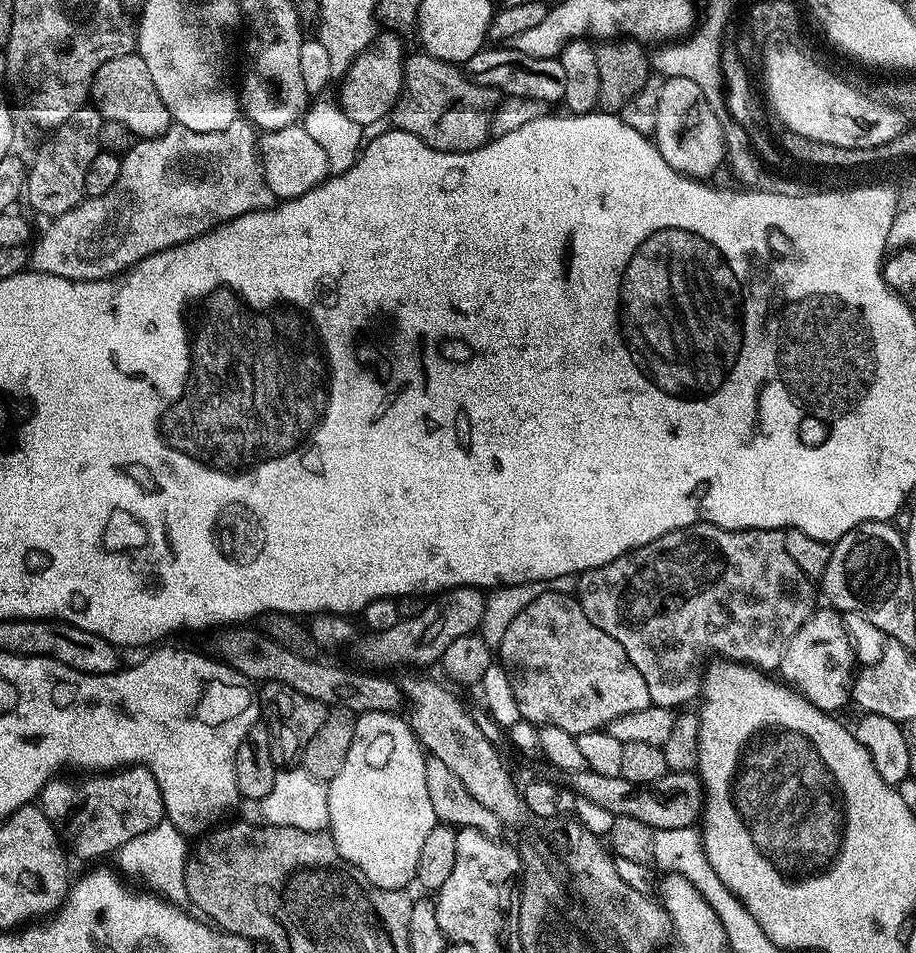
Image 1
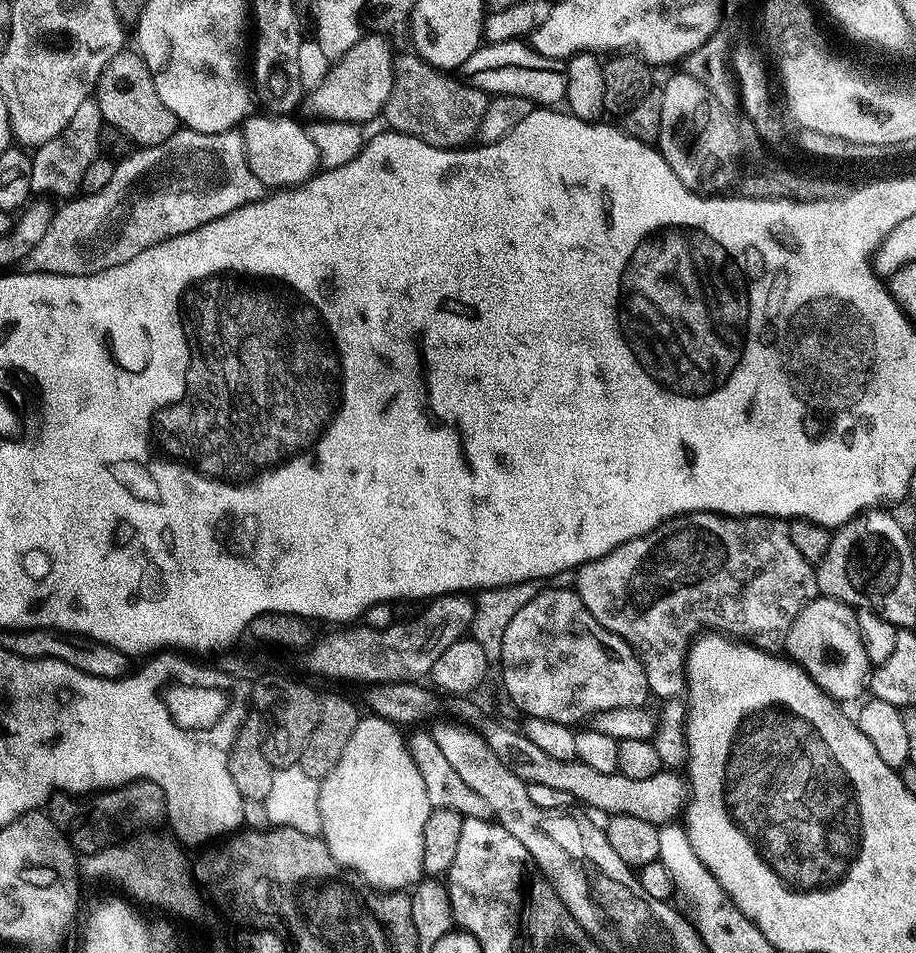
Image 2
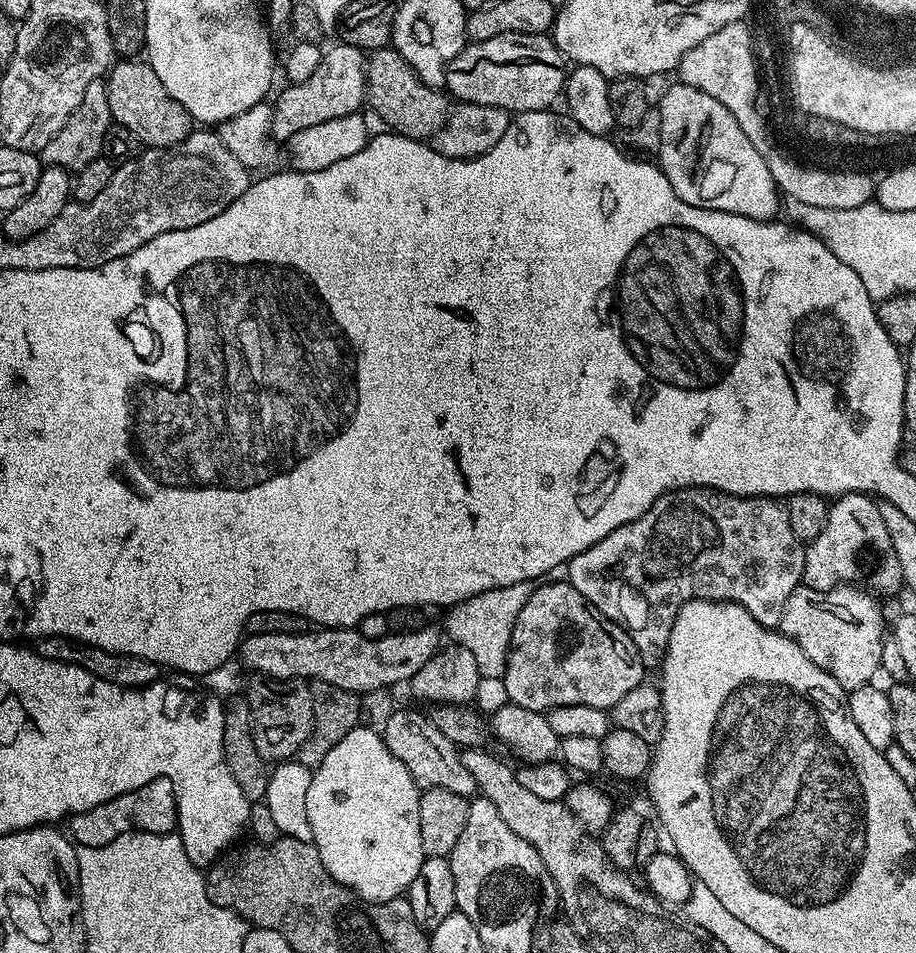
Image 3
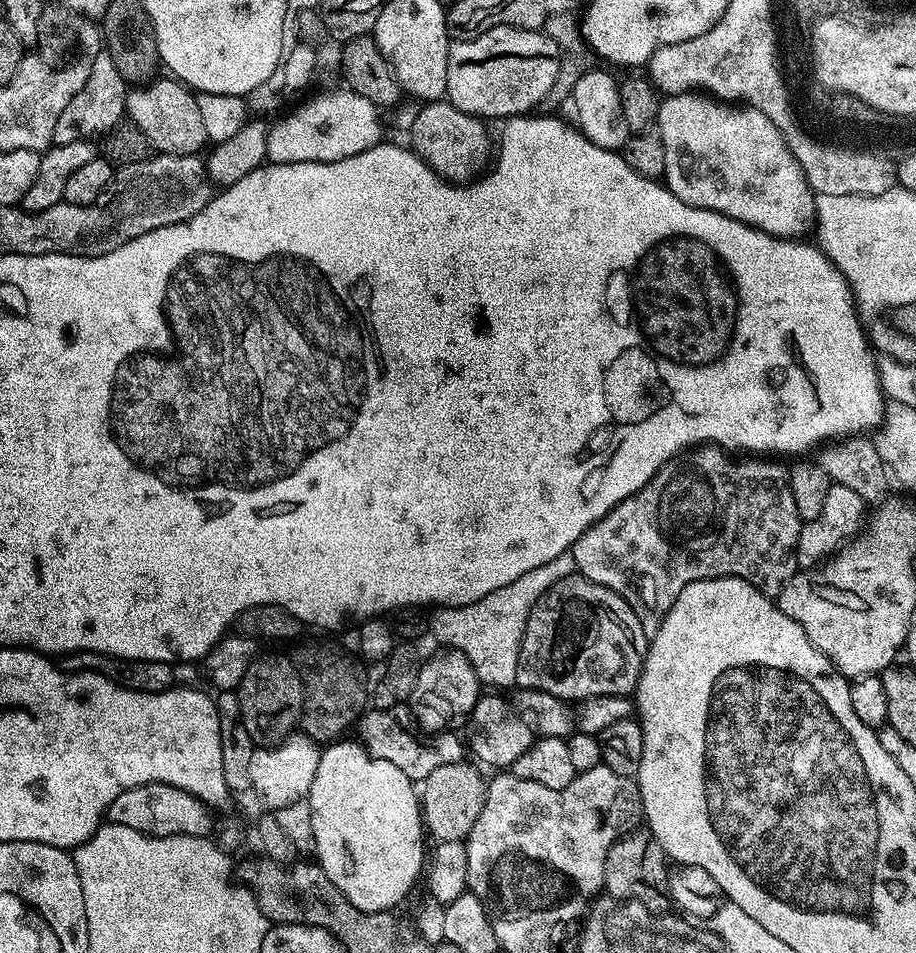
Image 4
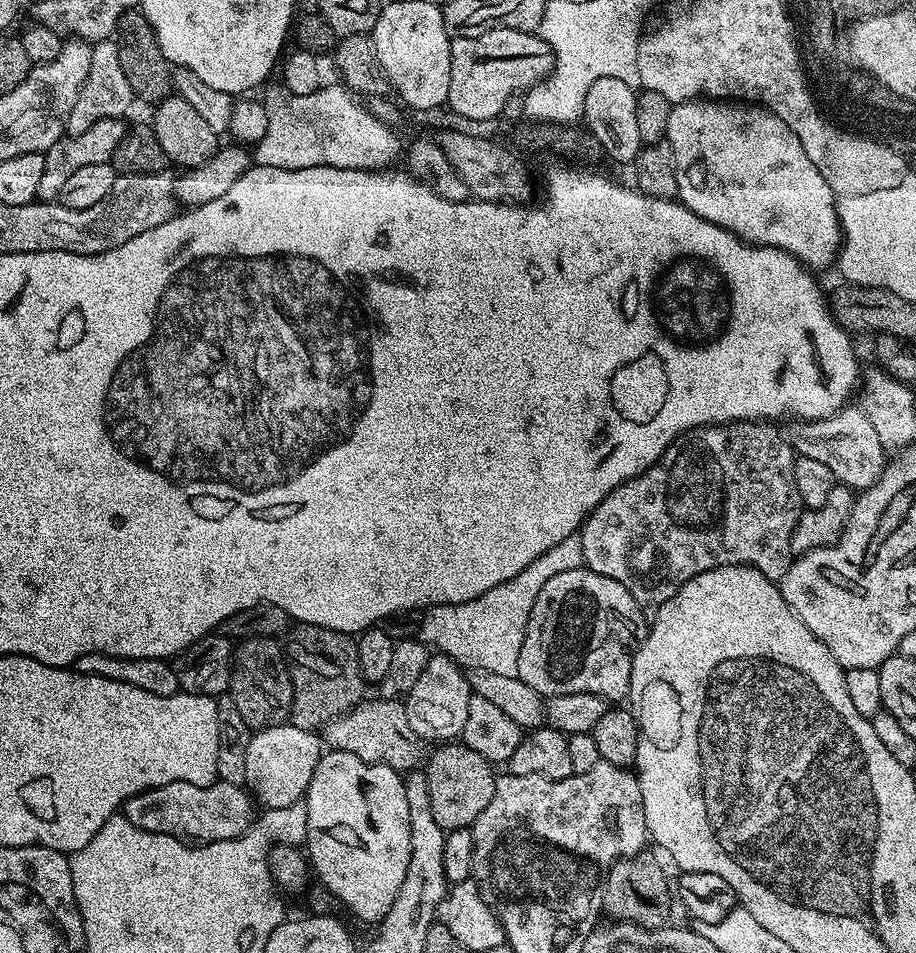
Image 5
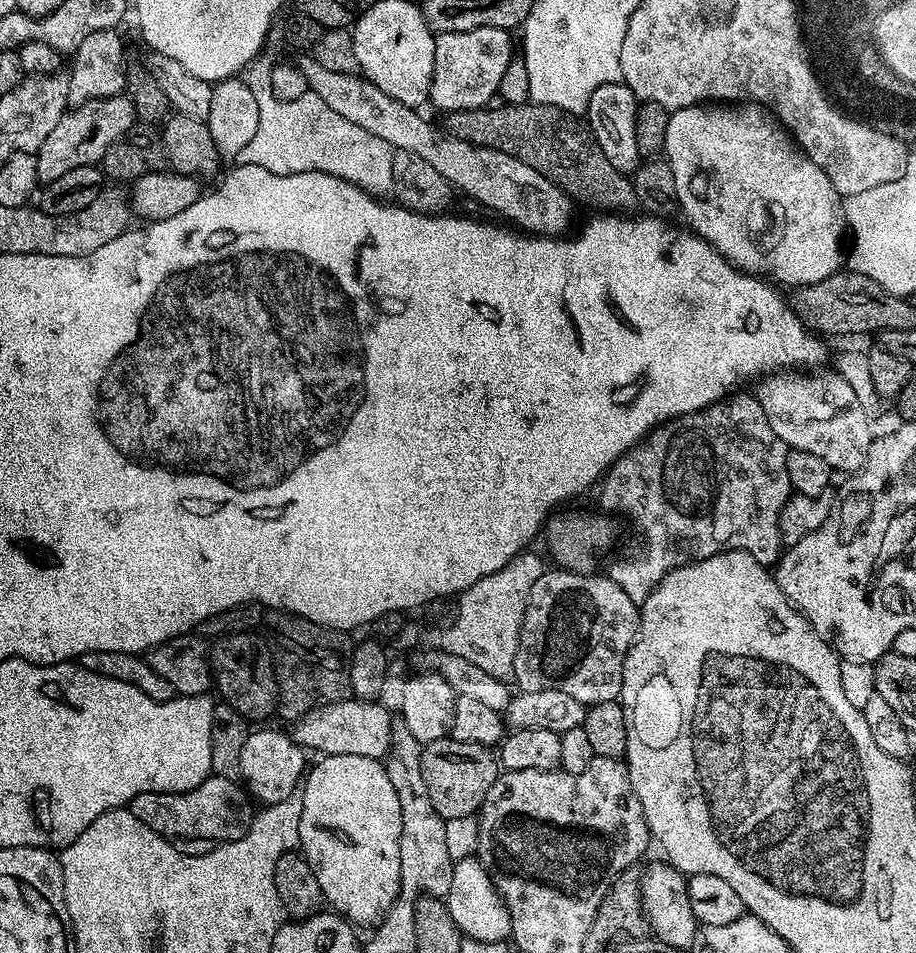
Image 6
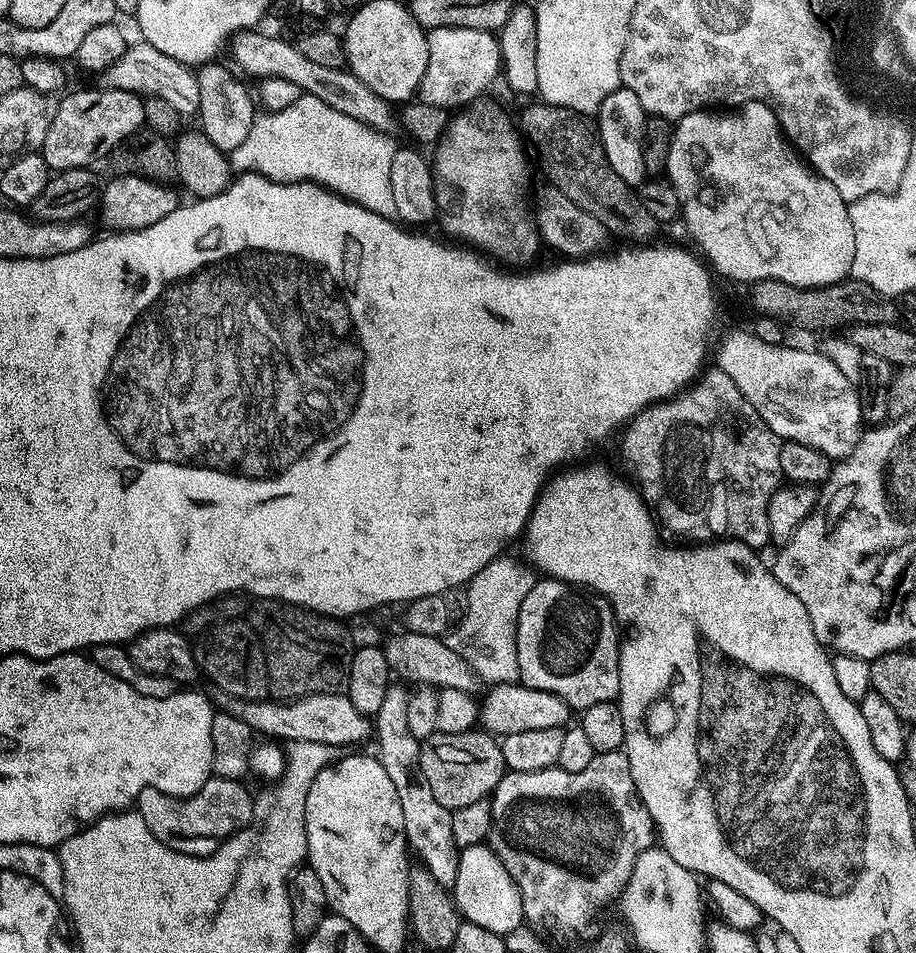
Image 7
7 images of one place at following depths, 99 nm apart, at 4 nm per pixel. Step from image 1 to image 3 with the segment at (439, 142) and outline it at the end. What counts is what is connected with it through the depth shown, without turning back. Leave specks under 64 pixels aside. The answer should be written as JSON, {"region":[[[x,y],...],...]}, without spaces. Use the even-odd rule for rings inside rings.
{"region":[[[389,46],[375,49],[367,57],[366,67],[368,69],[367,107],[369,109],[372,107],[397,136],[409,136],[412,140],[427,141],[435,136],[438,130],[442,130],[450,111],[449,97],[441,89],[426,86],[426,82],[422,82],[422,78],[414,74],[406,58],[402,58],[402,54],[398,54],[395,48]]]}

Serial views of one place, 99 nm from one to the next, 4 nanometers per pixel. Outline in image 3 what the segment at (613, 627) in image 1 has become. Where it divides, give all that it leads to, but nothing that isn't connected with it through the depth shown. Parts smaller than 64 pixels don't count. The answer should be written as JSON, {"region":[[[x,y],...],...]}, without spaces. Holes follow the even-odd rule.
{"region":[[[673,488],[663,492],[654,502],[654,506],[646,510],[646,514],[618,526],[613,532],[606,534],[606,538],[594,542],[594,546],[582,550],[582,554],[569,560],[566,565],[568,571],[566,580],[605,620],[613,620],[630,634],[645,669],[652,670],[652,668],[659,669],[663,665],[674,618],[681,606],[691,600],[726,600],[729,604],[737,604],[745,608],[763,628],[775,629],[786,610],[786,602],[790,602],[790,594],[794,594],[794,590],[801,587],[804,578],[804,550],[805,545],[797,538],[794,529],[790,526],[787,507],[779,499],[771,496],[730,496],[727,492],[717,492],[711,488]]]}

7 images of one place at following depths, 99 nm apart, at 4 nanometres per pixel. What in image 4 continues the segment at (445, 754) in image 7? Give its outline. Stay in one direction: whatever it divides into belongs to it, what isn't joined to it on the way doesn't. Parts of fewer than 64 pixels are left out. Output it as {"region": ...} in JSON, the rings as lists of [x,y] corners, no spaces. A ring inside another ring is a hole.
{"region":[[[468,762],[438,766],[419,785],[418,799],[420,801],[420,819],[424,822],[427,835],[433,841],[459,840],[468,835],[474,818],[484,801],[486,787],[485,777],[480,777]],[[433,836],[433,837],[432,837]]]}

